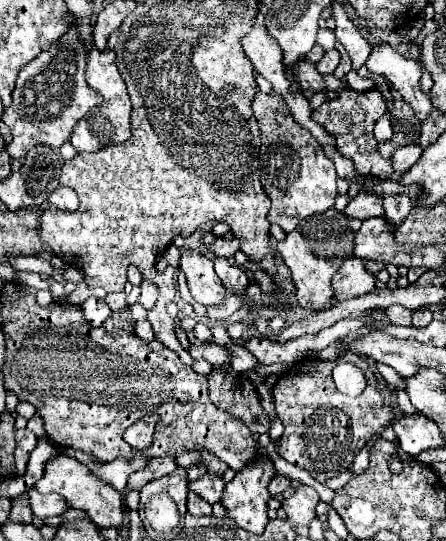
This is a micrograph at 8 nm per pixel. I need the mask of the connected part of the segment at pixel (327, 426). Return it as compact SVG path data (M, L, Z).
M304 359L286 369L272 391L276 413L284 423L280 457L306 469L320 483L350 469L358 451L394 419L390 405L376 389L376 381L368 381L362 397L342 395L332 379L334 365L336 361Z

